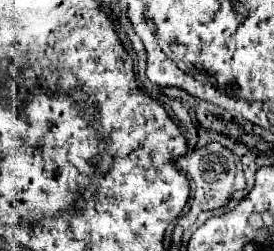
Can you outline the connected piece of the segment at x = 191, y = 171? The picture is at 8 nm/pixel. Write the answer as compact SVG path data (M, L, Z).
M210 143L210 145L202 147L202 149L196 149L194 153L188 153L184 157L180 157L176 161L176 165L190 179L194 179L194 183L196 183L192 209L212 211L216 207L222 207L222 205L226 205L230 201L232 191L242 191L246 187L246 179L244 179L244 171L242 171L240 159L230 149L226 149L220 143Z

